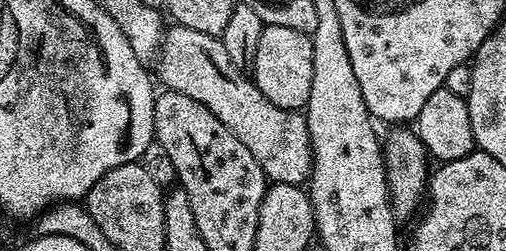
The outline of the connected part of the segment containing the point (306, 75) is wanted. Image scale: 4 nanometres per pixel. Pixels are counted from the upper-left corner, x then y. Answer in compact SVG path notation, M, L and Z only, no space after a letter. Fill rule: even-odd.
M265 26L258 42L258 54L254 54L254 66L250 69L250 75L258 90L262 90L262 94L266 94L274 106L289 110L303 109L310 98L310 82L314 82L311 35L290 30L290 26Z

